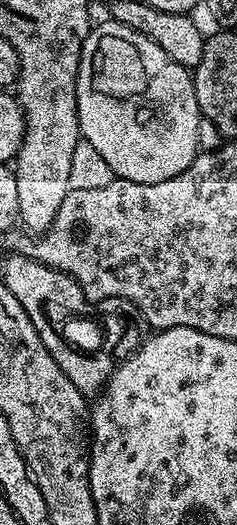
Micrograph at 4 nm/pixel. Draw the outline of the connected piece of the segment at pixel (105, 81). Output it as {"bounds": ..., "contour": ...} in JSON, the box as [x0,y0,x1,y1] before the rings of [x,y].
{"bounds":[77,18,203,184],"contour":[[[112,18],[106,19],[106,24],[94,23],[83,42],[79,74],[77,75],[77,117],[83,140],[95,148],[99,158],[103,158],[112,175],[119,180],[130,180],[140,184],[167,182],[167,178],[175,178],[175,174],[183,174],[183,170],[187,170],[187,166],[191,166],[191,162],[197,157],[199,151],[197,139],[199,138],[199,122],[203,117],[199,110],[199,102],[195,98],[195,86],[190,69],[179,66],[179,62],[167,58],[164,50],[155,46],[155,42],[151,42],[151,38],[139,34],[126,24],[117,24]]]}

